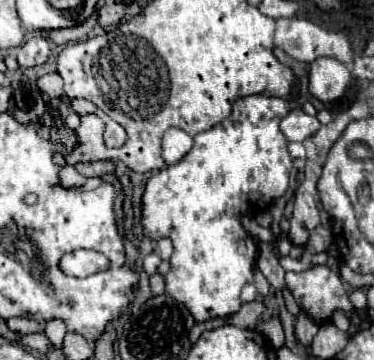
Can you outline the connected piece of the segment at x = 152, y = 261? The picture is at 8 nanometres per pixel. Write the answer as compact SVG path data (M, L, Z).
M151 252L149 256L145 256L145 260L143 260L143 270L147 272L147 276L153 276L155 272L157 272L157 266L161 264L161 258L159 258L159 254L157 252Z

